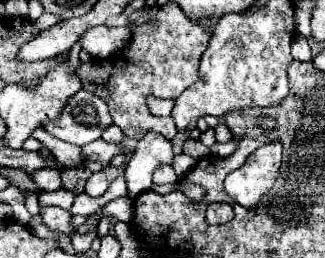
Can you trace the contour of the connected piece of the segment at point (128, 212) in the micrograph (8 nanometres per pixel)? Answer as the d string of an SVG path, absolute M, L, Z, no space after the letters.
M121 197L110 201L103 207L103 215L99 222L107 215L130 224L134 218L133 200L129 197Z

